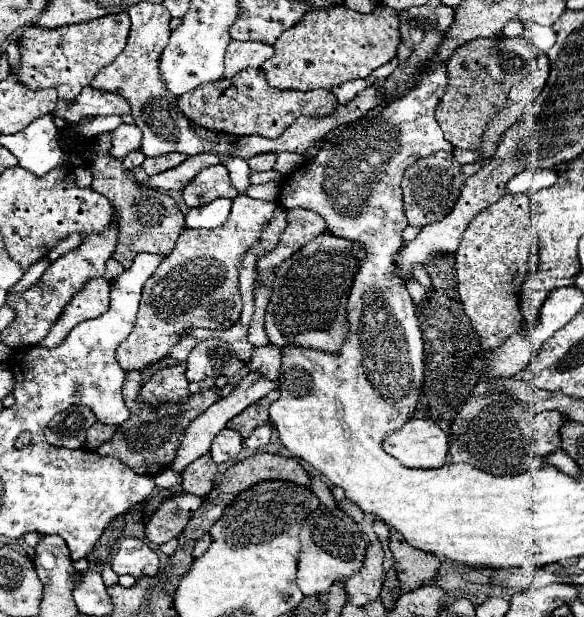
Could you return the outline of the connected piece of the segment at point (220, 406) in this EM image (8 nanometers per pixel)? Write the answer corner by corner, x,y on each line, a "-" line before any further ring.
249,372
249,374
235,386
235,390
233,390
229,396
217,400
211,408
207,408
201,416
197,416
197,418
187,426
185,438
183,438
183,442
181,442
181,448
177,450
177,456
175,456
175,460
171,462
169,468
175,470
175,472
183,472
187,464
191,464
191,462
197,460
199,456
207,454
209,448
211,448
213,438
225,428
225,424
227,424
233,416
241,414
247,406
251,406
251,404
255,404
257,400
261,400
263,396
267,396
271,390
275,390
275,382
273,382
273,380
269,380
269,378
263,376
261,372

